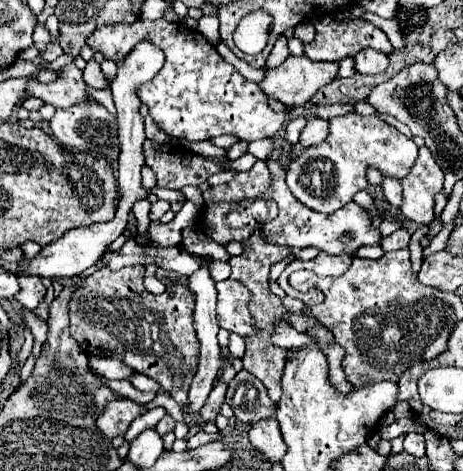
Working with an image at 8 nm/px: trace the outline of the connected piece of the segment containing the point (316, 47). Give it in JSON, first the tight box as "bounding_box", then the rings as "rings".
{"bounding_box":[305,16,393,62],"rings":[[[331,16],[313,20],[317,36],[311,44],[305,44],[305,54],[311,60],[339,62],[341,58],[355,56],[359,50],[371,46],[389,54],[393,50],[385,32],[367,20],[355,20],[339,24]]]}

